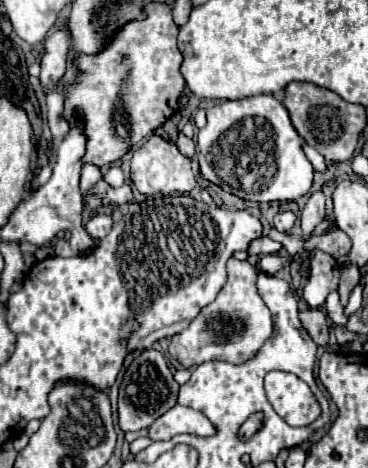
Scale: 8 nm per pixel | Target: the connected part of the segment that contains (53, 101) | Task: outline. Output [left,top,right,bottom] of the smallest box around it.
[46,92,70,140]

